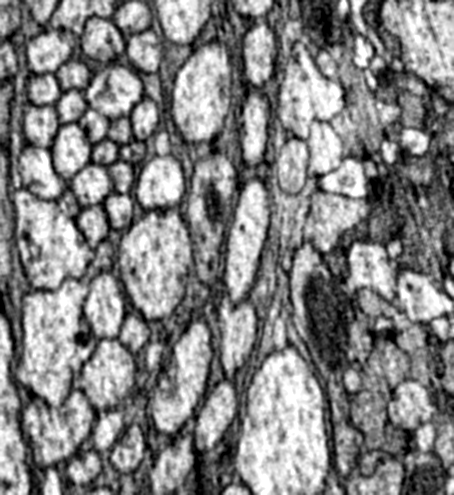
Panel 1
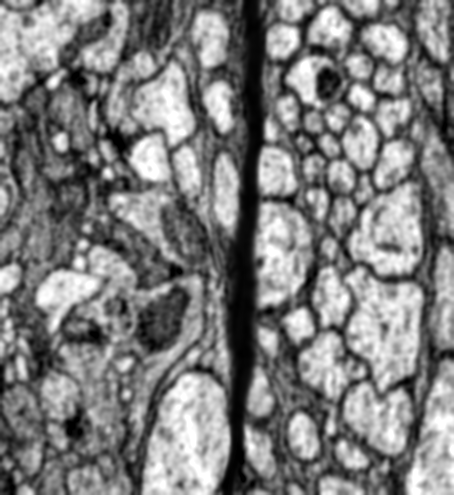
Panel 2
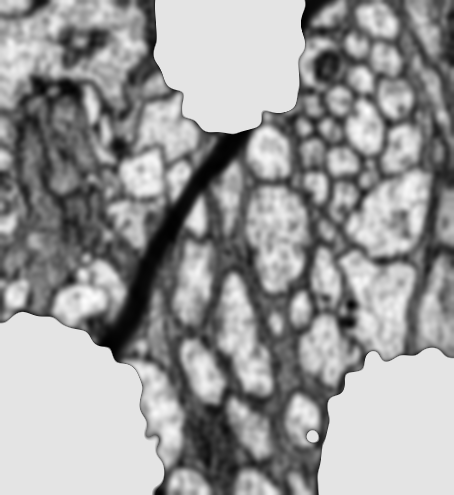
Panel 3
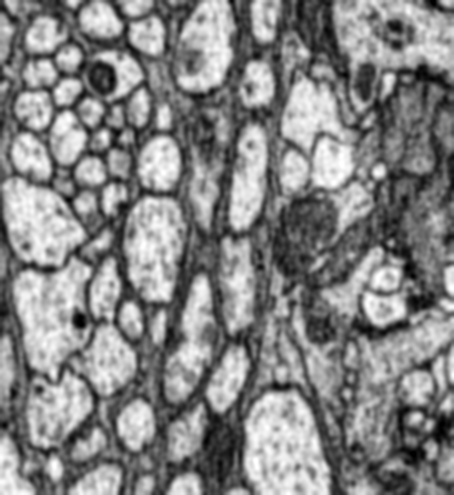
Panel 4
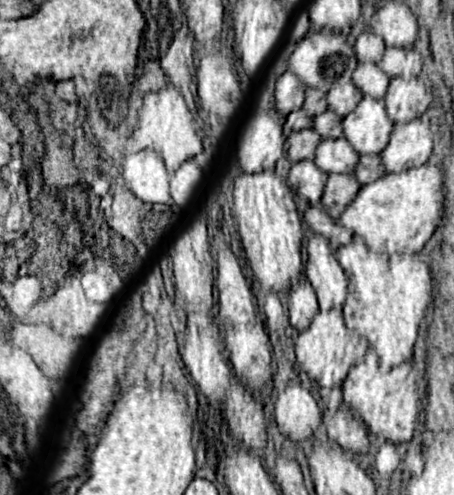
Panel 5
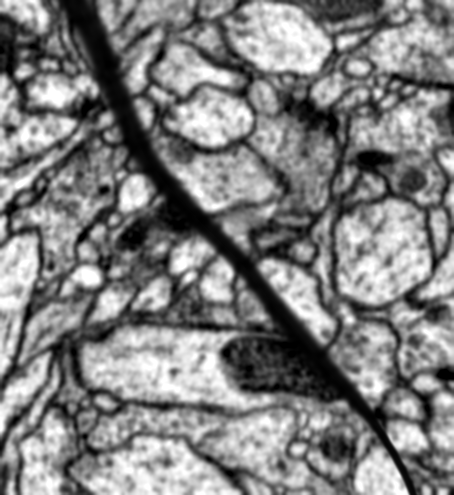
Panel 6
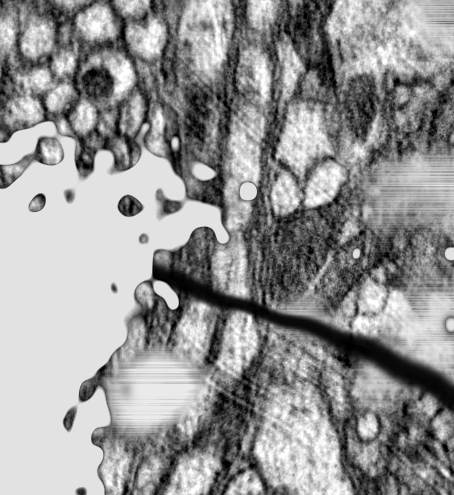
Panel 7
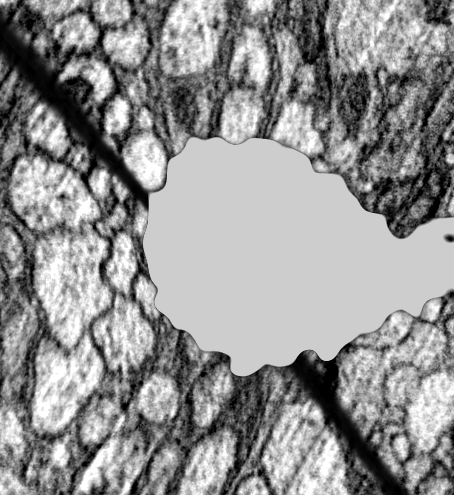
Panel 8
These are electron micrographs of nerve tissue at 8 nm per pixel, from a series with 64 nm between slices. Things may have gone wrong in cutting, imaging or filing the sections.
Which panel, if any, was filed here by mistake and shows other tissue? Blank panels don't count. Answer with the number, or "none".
6

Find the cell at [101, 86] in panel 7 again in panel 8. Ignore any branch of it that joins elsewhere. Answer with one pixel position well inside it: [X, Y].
[85, 82]

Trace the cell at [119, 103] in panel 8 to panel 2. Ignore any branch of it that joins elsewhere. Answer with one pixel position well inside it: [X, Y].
[286, 109]

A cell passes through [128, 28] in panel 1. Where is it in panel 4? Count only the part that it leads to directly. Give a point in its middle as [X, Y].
[136, 1]

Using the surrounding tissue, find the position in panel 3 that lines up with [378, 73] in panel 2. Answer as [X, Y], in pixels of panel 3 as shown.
[373, 57]

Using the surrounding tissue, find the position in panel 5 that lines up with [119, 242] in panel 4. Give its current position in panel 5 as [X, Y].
[303, 228]

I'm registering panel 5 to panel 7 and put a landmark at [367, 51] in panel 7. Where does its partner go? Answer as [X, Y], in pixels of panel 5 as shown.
[99, 46]

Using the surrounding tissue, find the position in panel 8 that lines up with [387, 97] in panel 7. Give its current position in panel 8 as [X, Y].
[378, 94]

